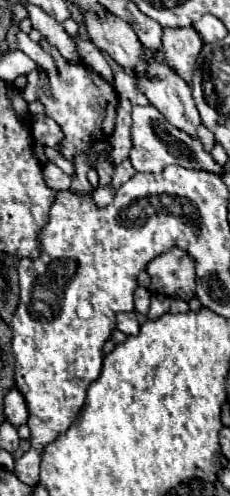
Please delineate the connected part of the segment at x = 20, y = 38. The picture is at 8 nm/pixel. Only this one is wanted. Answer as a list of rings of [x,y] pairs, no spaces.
[[[17,31],[17,49],[19,51],[23,51],[25,55],[29,55],[39,67],[43,67],[43,69],[47,69],[49,73],[53,73],[55,71],[55,63],[53,63],[53,57],[51,55],[47,55],[37,43],[33,43],[31,39],[29,39],[29,35],[27,33],[23,33],[23,31]]]

